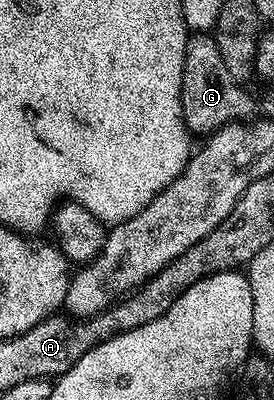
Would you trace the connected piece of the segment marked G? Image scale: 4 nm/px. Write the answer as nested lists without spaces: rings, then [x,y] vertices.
[[[205,31],[192,32],[186,41],[185,67],[182,73],[183,118],[188,130],[195,135],[210,135],[222,125],[250,118],[254,114],[251,112],[255,105],[257,109],[257,103],[242,89],[244,88],[226,70],[214,36]]]

